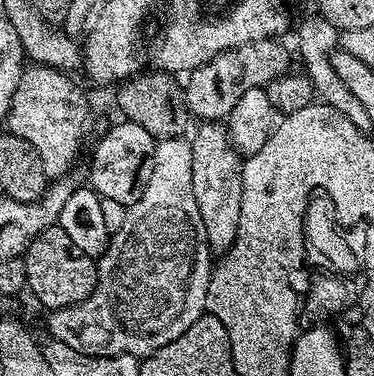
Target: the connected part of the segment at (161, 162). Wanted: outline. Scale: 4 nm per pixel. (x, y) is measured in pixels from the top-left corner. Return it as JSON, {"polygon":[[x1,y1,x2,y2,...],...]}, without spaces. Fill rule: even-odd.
{"polygon":[[176,136,170,140,156,141,153,150,153,169,151,174,145,177,145,188,141,192,141,197,133,204,128,205,123,226,112,233,109,238,109,244,105,248,105,253,96,261,97,281,93,287,93,292,83,302,72,304,66,308,54,308,48,313,49,333,52,339,63,342,80,352,86,352,88,356,118,356,119,354,131,354,138,358,150,356,155,350,167,346,167,342,175,342,187,326,191,326,206,311,205,299,209,289,209,277,211,275,211,249,205,231,203,230,203,218,199,218,199,206,195,206,195,194,191,190,191,146,189,140]]}

